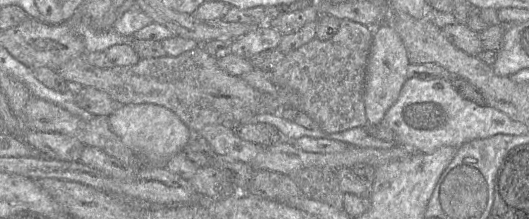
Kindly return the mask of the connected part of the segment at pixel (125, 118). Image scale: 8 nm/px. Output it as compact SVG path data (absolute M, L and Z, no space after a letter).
M119 104L109 116L109 124L122 142L152 167L165 166L171 157L183 151L194 134L174 112L155 104Z

